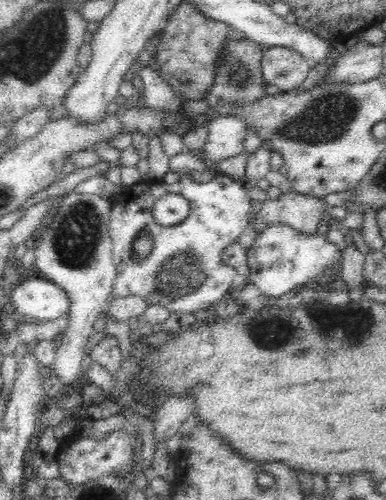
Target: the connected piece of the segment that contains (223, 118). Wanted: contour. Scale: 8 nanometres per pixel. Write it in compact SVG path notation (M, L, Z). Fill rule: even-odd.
M220 115L209 122L206 144L202 150L204 161L215 168L221 160L244 152L244 138L248 128L236 115Z

